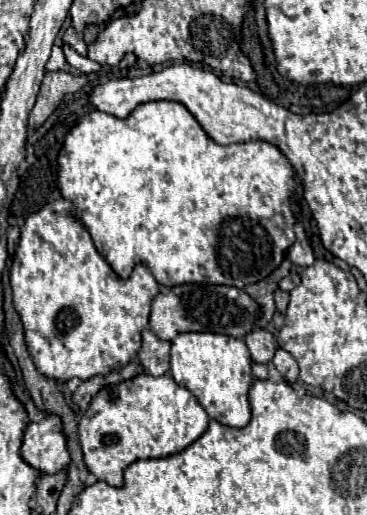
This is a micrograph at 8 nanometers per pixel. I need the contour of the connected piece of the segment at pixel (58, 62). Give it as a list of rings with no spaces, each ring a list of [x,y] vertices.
[[[54,46],[52,48],[50,60],[46,62],[46,70],[68,70],[68,62],[66,62],[64,52],[62,52],[60,46]]]

